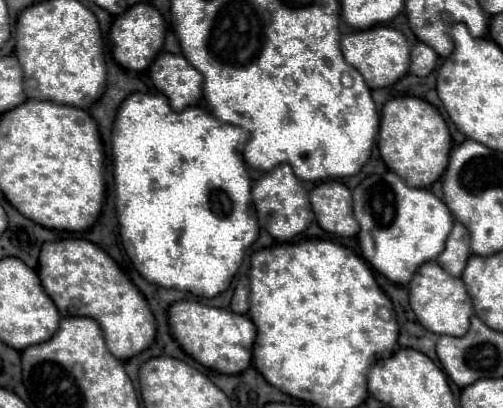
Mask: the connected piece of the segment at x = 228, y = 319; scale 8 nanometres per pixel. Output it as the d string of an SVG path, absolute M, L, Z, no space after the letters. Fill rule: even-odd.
M177 301L169 307L169 327L175 341L201 365L225 375L237 375L251 365L251 347L255 339L253 321L227 309L209 307L197 301Z

